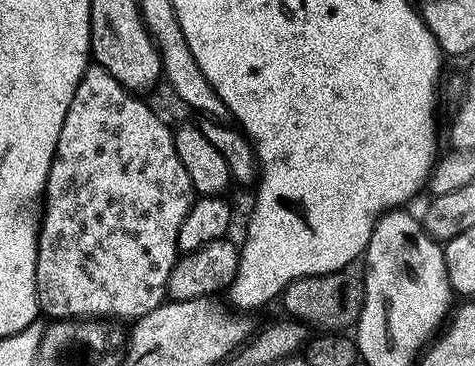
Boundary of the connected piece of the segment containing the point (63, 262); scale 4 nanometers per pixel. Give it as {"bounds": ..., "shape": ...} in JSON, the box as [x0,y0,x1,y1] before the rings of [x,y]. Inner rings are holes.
{"bounds":[35,62,193,321],"shape":[[[92,62],[85,69],[77,89],[73,93],[73,101],[69,101],[69,109],[65,113],[65,121],[61,125],[61,133],[57,141],[55,156],[49,169],[47,190],[45,192],[45,210],[41,215],[39,228],[39,252],[35,262],[35,292],[39,298],[39,309],[44,316],[56,319],[81,319],[84,321],[134,321],[145,317],[145,313],[153,313],[168,298],[167,282],[177,256],[180,254],[177,245],[177,233],[181,229],[181,221],[189,213],[193,202],[193,188],[189,181],[189,173],[185,173],[185,165],[181,165],[181,157],[177,157],[175,136],[172,128],[166,127],[159,120],[159,115],[147,103],[142,103],[138,94],[124,89],[99,63]]]}

